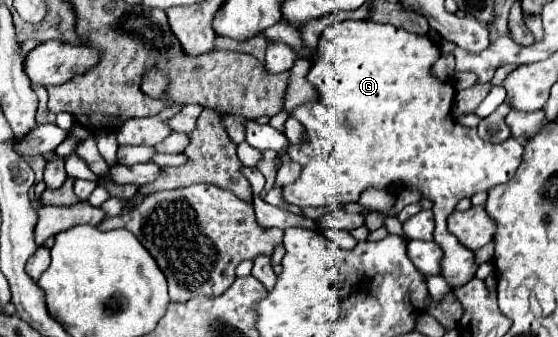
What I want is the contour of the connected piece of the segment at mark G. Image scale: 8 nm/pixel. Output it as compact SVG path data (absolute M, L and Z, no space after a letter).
M345 20L345 22L337 22L329 28L325 28L319 36L319 42L317 42L317 50L319 50L319 58L313 62L309 74L307 74L307 80L317 88L317 94L319 94L319 102L317 104L303 104L299 108L293 110L293 118L297 118L303 126L305 126L305 132L309 136L309 144L315 148L317 156L303 168L303 174L297 182L289 184L283 188L281 196L287 204L293 204L293 206L299 206L299 208L307 208L307 206L343 206L343 204L349 204L349 202L357 202L359 194L369 188L369 186L375 186L375 188L387 188L391 184L395 184L397 180L403 180L407 182L411 188L419 188L423 192L425 198L429 198L433 202L433 214L435 214L435 242L437 246L441 246L443 250L443 258L441 258L441 276L447 280L447 284L451 288L457 288L457 286L463 286L465 282L469 282L473 276L475 276L475 254L471 250L467 250L465 246L459 246L457 238L453 238L453 234L447 232L447 216L453 212L455 204L461 200L461 198L469 198L473 196L475 192L483 192L483 190L489 190L497 184L503 184L507 180L511 180L517 172L517 166L521 164L521 156L523 156L523 144L517 142L515 138L509 138L503 142L503 146L499 144L489 144L485 140L479 138L477 130L475 128L465 128L461 124L457 124L455 120L451 120L447 114L451 110L451 102L453 102L453 96L455 96L455 88L449 84L449 82L439 82L437 78L431 76L431 64L439 58L439 48L435 42L431 42L427 36L419 36L419 34L411 34L403 28L397 28L397 26L391 26L391 24L377 24L377 22L371 22L371 20L363 20L363 22L355 22L355 20Z

